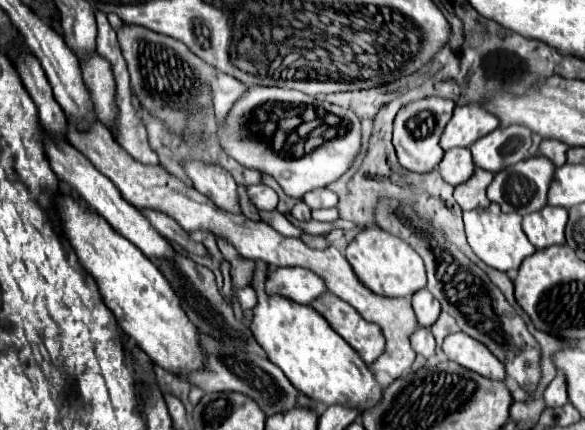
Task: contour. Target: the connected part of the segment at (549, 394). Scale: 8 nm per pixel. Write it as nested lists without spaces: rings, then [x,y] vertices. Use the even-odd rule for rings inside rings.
[[[558,374],[550,386],[544,390],[544,402],[546,406],[564,406],[568,404],[568,392],[566,392],[566,380],[562,374]]]

